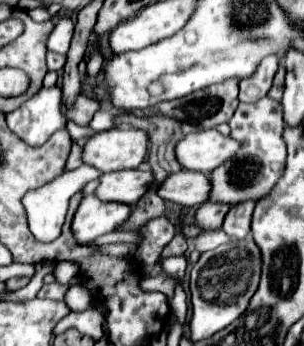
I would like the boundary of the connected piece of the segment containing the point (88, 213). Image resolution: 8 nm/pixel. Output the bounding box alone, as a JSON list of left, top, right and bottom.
[72,195,130,245]

